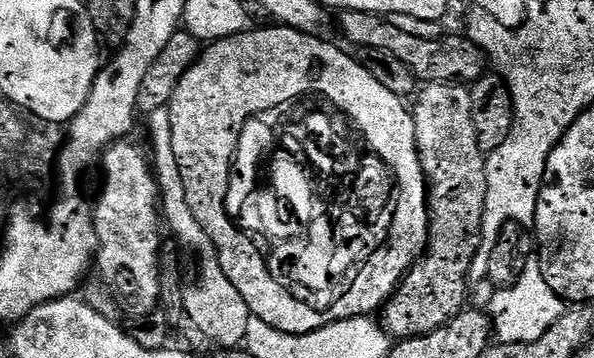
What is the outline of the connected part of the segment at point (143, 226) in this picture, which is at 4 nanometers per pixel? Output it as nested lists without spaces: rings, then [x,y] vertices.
[[[123,140],[120,142],[115,142],[114,145],[106,147],[104,153],[100,158],[100,166],[102,162],[102,195],[99,196],[98,202],[93,203],[92,209],[94,212],[94,231],[98,237],[98,248],[99,251],[96,255],[96,270],[102,273],[102,278],[107,282],[108,285],[114,289],[114,294],[116,297],[122,301],[122,306],[124,309],[130,313],[129,317],[131,319],[143,318],[145,314],[151,314],[156,307],[159,305],[159,293],[158,293],[158,253],[159,253],[159,243],[160,235],[158,236],[158,222],[160,223],[160,199],[158,196],[158,184],[154,181],[154,173],[152,171],[151,163],[137,150],[136,147],[130,143],[130,140]]]

